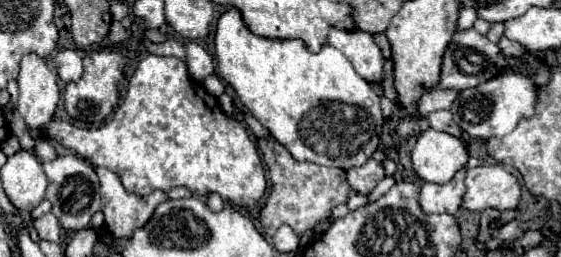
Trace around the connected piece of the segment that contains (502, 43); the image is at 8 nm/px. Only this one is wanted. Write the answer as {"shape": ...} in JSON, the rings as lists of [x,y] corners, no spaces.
{"shape":[[[500,37],[500,41],[498,41],[498,47],[504,51],[504,55],[508,55],[508,57],[520,57],[522,53],[524,53],[524,47],[520,45],[520,43],[514,43],[514,41],[510,41],[508,37]]]}

